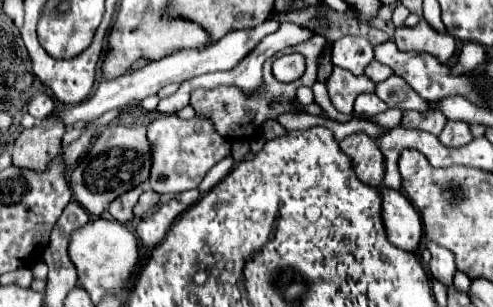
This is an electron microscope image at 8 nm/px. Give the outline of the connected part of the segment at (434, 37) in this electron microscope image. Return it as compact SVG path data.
M425 20L415 28L395 28L393 40L401 52L427 52L439 62L447 62L455 52L455 38L437 34Z

